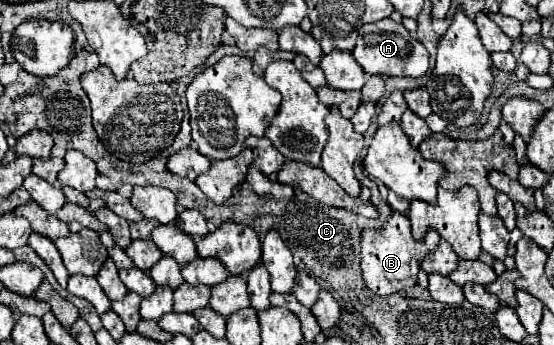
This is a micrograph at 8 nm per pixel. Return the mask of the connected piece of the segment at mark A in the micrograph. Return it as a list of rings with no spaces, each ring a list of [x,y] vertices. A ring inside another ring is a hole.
[[[381,19],[361,27],[357,45],[351,53],[363,67],[363,71],[369,75],[393,75],[393,77],[417,79],[423,77],[429,69],[427,49],[415,37],[411,37],[401,23],[395,23],[393,19]]]

